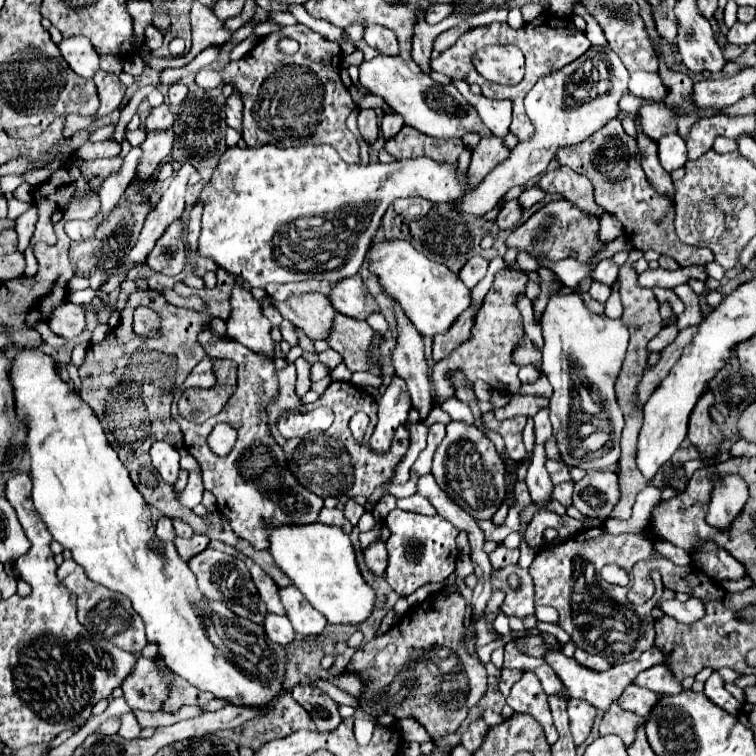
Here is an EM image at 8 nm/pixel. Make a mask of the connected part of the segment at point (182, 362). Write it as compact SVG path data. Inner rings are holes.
M156 290L134 292L128 298L126 308L122 310L122 324L118 328L112 328L100 344L88 348L86 362L80 366L80 394L102 420L102 428L106 432L108 442L120 454L120 460L128 468L134 486L142 492L144 500L150 506L158 508L168 518L184 520L194 528L196 534L206 534L210 540L220 540L240 550L240 538L234 534L230 522L220 512L208 512L206 516L198 516L188 508L180 508L174 498L174 488L160 480L158 472L148 460L148 450L154 442L176 442L174 432L178 430L178 424L170 416L172 394L186 380L192 368L202 358L206 358L204 348L196 348L196 344L180 344L180 330L198 326L198 320L198 314L172 306ZM136 306L148 306L160 312L164 332L160 340L140 340L132 332L132 312Z

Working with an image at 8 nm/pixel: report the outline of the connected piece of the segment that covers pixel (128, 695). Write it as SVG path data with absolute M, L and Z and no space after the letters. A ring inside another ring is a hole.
M138 656L134 670L126 676L120 688L130 708L154 712L164 702L168 680L168 676L158 672L154 658Z

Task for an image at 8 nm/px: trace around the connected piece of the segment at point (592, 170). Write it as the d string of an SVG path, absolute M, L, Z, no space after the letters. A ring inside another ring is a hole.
M618 118L610 120L598 132L594 132L588 140L560 148L554 156L560 166L568 166L574 172L586 176L594 186L594 200L608 214L616 216L626 232L630 244L642 252L656 250L658 254L674 258L680 266L694 266L712 260L712 252L700 246L686 246L676 238L674 232L674 200L656 192L656 188L648 182L642 166L638 144L632 136L628 136Z

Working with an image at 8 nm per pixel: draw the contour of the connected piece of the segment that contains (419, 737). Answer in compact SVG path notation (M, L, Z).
M404 718L404 720L398 720L398 730L400 730L400 736L406 740L406 742L426 742L430 740L428 732L422 728L420 722L416 722L414 718Z

